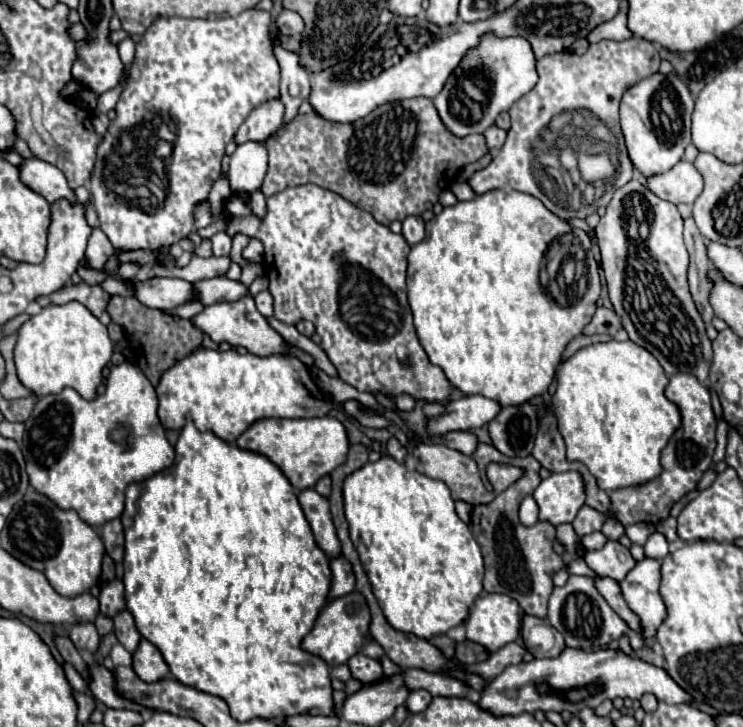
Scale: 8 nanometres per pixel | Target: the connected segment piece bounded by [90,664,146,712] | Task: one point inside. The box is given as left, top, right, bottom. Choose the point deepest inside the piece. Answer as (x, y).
(103, 684)

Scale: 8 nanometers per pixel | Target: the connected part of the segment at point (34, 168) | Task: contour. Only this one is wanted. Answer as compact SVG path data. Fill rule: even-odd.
M24 158L18 166L18 172L20 180L48 202L56 202L56 198L72 198L72 202L76 202L76 196L68 188L64 174L56 166L40 158Z

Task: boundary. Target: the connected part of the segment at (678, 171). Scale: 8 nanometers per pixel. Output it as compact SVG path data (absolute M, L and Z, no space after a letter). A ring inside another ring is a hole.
M680 160L668 172L646 178L646 186L656 196L660 196L672 204L680 204L680 202L692 204L700 196L704 182L702 182L700 172L694 168L694 164Z

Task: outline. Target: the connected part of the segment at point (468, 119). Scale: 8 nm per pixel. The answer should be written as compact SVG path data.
M488 32L480 38L478 46L466 52L458 68L450 74L442 92L434 98L434 106L452 134L482 134L488 126L494 124L502 110L508 110L512 102L530 92L536 82L536 58L530 42L522 36L500 38Z

